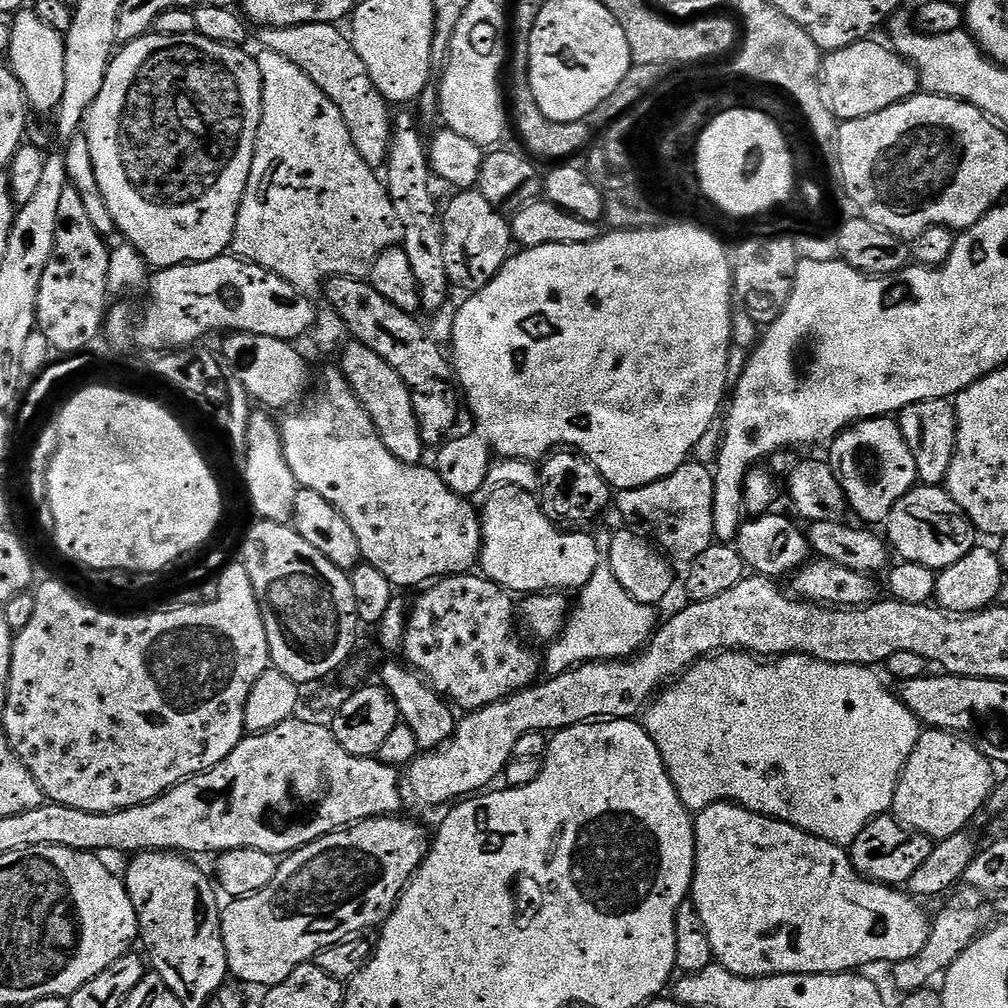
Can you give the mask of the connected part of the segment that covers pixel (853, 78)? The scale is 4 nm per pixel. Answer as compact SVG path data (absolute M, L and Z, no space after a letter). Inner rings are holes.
M865 38L856 44L829 52L824 57L824 87L826 100L837 121L857 120L878 110L909 100L918 92L918 72L899 52L891 47L875 44L875 39Z

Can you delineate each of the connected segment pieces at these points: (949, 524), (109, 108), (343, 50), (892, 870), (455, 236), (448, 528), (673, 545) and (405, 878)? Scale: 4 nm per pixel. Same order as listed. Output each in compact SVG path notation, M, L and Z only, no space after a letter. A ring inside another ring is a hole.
M917 486L907 492L892 507L892 513L886 521L886 540L901 561L918 562L933 570L943 570L954 566L970 550L977 547L978 533L966 514L957 506L947 491L940 486Z
M196 32L173 36L139 36L137 40L127 41L113 55L106 78L102 82L102 90L86 114L90 158L94 162L94 174L98 174L98 187L102 189L102 198L106 198L106 207L110 209L116 229L142 253L153 269L206 262L225 255L232 247L234 226L250 178L258 126L262 118L262 74L256 65L256 56L247 56L246 53L244 48L231 48L228 44L210 42L210 38L202 38Z
M303 24L302 26L290 26L289 28L260 28L260 48L265 52L282 54L294 66L298 66L310 77L313 82L328 95L330 102L338 106L346 126L350 130L350 138L358 150L358 154L370 167L379 169L387 161L388 151L392 145L392 130L394 127L394 112L383 94L374 86L374 78L366 70L362 58L354 50L351 39L340 33L341 29L334 24Z
M891 814L875 816L868 825L850 842L852 865L862 876L876 881L878 884L893 886L907 885L910 874L926 862L934 841L921 832L914 832L903 827L899 820Z
M460 190L442 208L446 274L453 285L465 288L465 293L479 292L495 278L514 248L511 223L505 213L498 211L479 190Z
M339 367L325 370L320 388L316 397L313 395L303 406L289 411L285 420L279 421L284 457L300 487L322 494L322 498L350 522L358 537L363 563L384 574L397 589L419 589L446 576L471 573L480 558L480 512L472 509L473 501L454 494L454 490L442 482L435 467L398 462L398 458L382 446L370 414L366 414L362 402L358 402Z
M689 462L678 466L674 474L658 478L646 486L626 488L614 496L614 508L620 511L629 529L651 538L673 561L691 562L714 542L714 482L716 477L707 463Z
M395 815L375 816L372 820L364 820L361 824L354 824L351 828L341 828L338 832L332 832L329 836L318 838L306 846L302 846L297 852L287 853L277 863L276 873L270 882L262 890L258 890L249 896L242 896L231 901L232 904L223 909L220 914L220 929L222 930L222 942L226 946L226 958L228 959L228 971L233 977L237 976L244 984L261 984L261 989L267 990L274 987L278 982L286 982L290 974L299 964L307 964L315 961L316 956L322 951L335 944L341 944L343 940L351 940L359 937L367 928L379 929L390 918L390 914L395 910L400 896L404 892L405 886L412 881L416 871L420 868L420 863L424 861L430 847L430 836L424 833L424 828L420 824L415 824L412 820L396 820Z

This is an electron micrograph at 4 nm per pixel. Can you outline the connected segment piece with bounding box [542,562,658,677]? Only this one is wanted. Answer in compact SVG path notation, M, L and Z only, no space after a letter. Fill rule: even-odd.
M607 562L600 563L598 570L594 570L594 578L590 578L590 582L586 582L586 586L579 589L578 596L580 596L580 601L577 604L575 601L568 623L564 625L560 635L547 645L548 653L546 651L543 653L542 668L549 677L568 672L578 664L593 660L631 658L652 639L652 634L658 627L658 619L656 620L657 609L636 601L618 582L618 578L614 576L611 566Z

